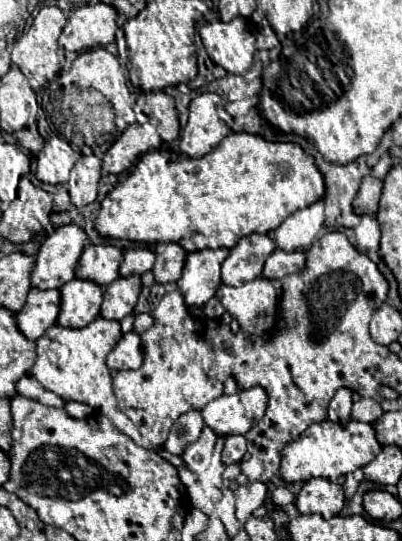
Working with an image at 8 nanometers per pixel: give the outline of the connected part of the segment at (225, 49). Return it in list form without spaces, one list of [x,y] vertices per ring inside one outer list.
[[[245,18],[231,22],[209,22],[199,28],[209,58],[229,74],[247,74],[253,66],[255,36]]]

